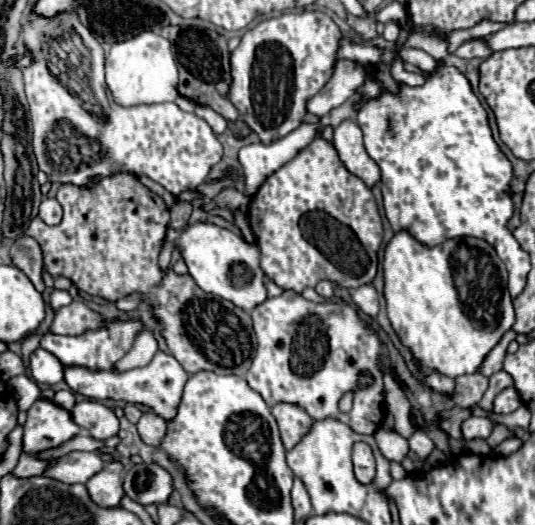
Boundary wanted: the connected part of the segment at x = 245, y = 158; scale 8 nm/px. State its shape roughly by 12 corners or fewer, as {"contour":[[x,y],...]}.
{"contour":[[302,123],[268,145],[240,149],[244,181],[256,193],[270,173],[318,133]]}

